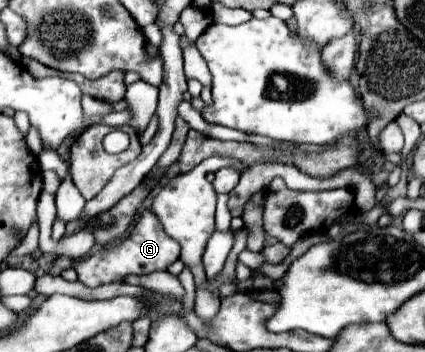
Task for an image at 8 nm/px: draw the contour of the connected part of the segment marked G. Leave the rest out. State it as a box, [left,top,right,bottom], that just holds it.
[75,208,179,286]

